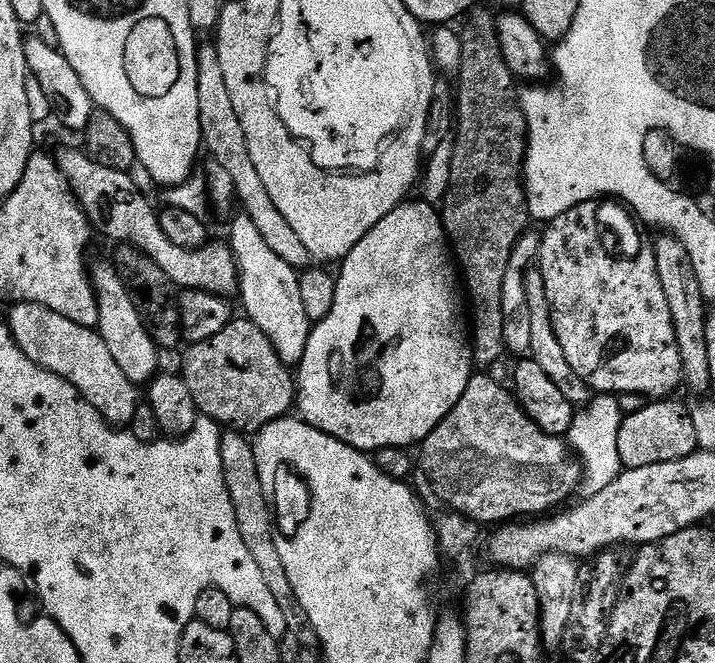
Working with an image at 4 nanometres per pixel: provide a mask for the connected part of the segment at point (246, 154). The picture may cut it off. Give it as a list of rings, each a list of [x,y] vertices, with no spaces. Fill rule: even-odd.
[[[201,43],[196,53],[198,58],[198,110],[200,111],[200,129],[204,135],[203,147],[213,156],[215,163],[224,168],[233,180],[239,203],[244,203],[243,211],[258,226],[266,244],[282,262],[290,262],[297,270],[308,270],[313,267],[314,257],[310,250],[302,244],[302,238],[294,234],[290,222],[278,214],[274,202],[270,202],[270,194],[266,194],[266,186],[262,177],[254,167],[254,158],[250,158],[250,146],[246,146],[246,130],[242,130],[242,122],[238,122],[238,110],[234,110],[234,101],[230,99],[230,90],[226,86],[226,77],[222,74],[222,62],[218,60],[215,43]]]

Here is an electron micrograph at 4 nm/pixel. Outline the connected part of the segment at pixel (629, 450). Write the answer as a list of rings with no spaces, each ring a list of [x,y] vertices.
[[[660,398],[645,403],[648,405],[638,409],[633,416],[625,415],[624,425],[620,428],[620,462],[625,469],[674,462],[698,450],[692,413],[674,401],[672,398]]]

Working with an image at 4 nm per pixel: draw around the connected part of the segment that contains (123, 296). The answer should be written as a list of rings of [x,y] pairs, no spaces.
[[[111,263],[104,264],[101,268],[93,267],[90,275],[100,306],[98,331],[101,338],[106,342],[106,346],[110,346],[110,355],[114,357],[114,362],[118,362],[122,374],[126,374],[126,378],[130,378],[134,385],[147,385],[161,371],[162,352],[156,339],[152,337],[149,325],[140,315],[135,296],[129,292]]]

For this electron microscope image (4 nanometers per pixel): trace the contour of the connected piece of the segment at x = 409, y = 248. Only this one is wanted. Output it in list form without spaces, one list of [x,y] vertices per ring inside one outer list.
[[[405,202],[398,205],[354,250],[349,256],[344,257],[339,265],[340,272],[336,276],[336,294],[334,310],[324,320],[315,321],[312,333],[308,339],[307,352],[298,365],[298,412],[309,424],[360,452],[375,454],[383,448],[407,448],[412,444],[423,445],[426,437],[454,410],[456,404],[466,394],[468,384],[474,375],[474,348],[470,343],[470,320],[466,315],[466,300],[462,295],[462,280],[458,275],[458,265],[450,247],[447,232],[441,213],[427,202],[412,204]]]

